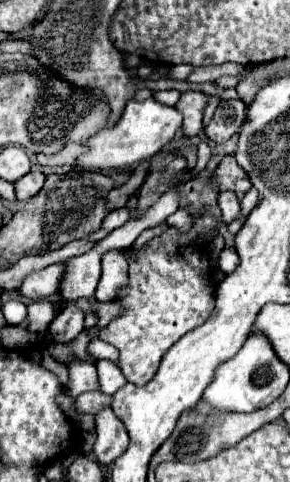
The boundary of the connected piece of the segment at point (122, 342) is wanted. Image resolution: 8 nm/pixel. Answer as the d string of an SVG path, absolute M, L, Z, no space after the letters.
M206 212L200 218L194 218L194 228L188 234L178 232L176 228L170 228L164 236L154 238L152 242L148 242L140 252L132 254L130 250L126 252L128 262L130 262L130 284L120 290L118 294L118 302L122 302L126 306L124 314L114 318L106 328L100 330L98 338L116 346L120 352L120 368L124 372L124 376L128 378L128 382L132 384L140 384L140 382L150 382L150 378L154 378L162 357L166 354L168 348L172 348L186 332L194 330L196 326L200 326L202 322L208 320L208 316L214 310L214 282L212 282L212 274L210 274L210 264L206 260L206 254L200 250L200 242L202 236L214 230L216 220Z

